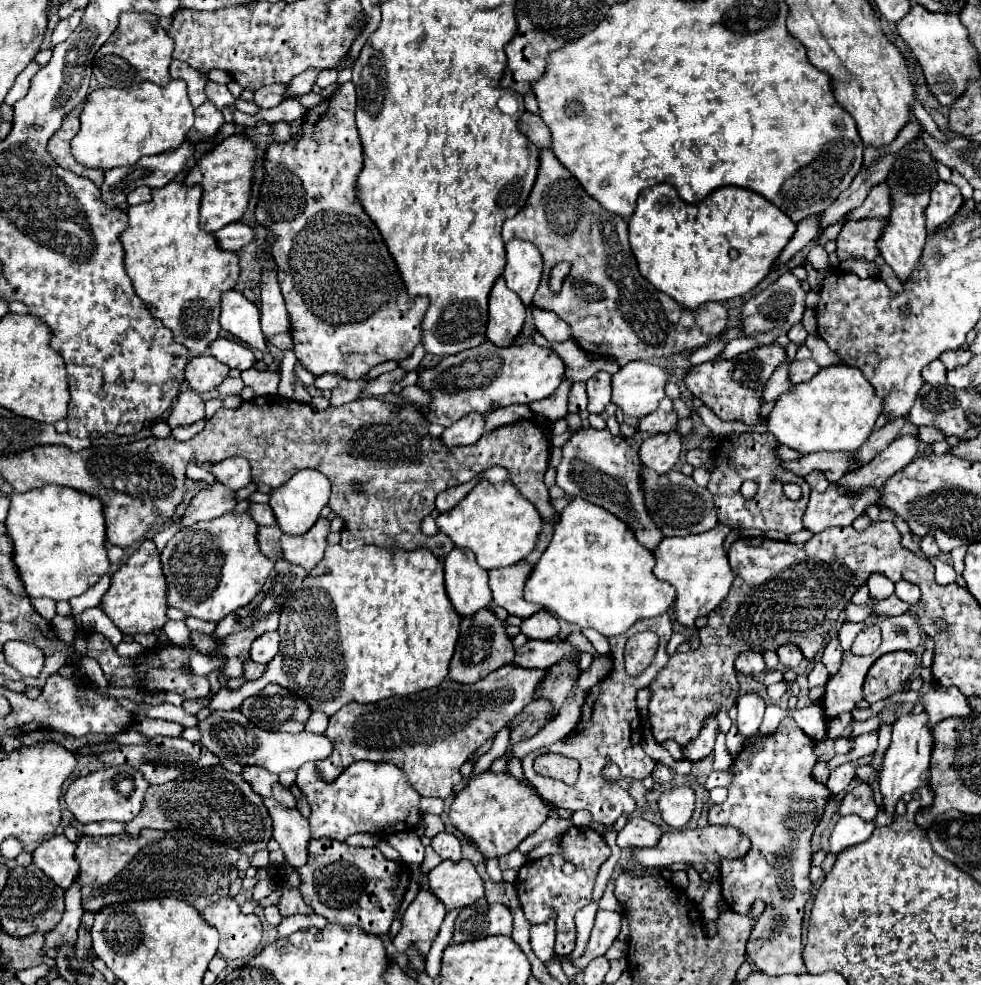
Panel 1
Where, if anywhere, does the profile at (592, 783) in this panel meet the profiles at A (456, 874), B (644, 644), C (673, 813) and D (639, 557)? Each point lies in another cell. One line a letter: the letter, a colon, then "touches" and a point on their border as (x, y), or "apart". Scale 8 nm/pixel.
A: apart
B: touches (653, 657)
C: apart
D: touches (633, 624)

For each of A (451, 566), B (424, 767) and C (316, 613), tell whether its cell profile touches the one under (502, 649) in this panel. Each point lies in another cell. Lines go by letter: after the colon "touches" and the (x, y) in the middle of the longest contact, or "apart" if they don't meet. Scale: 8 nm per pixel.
A: touches (476, 612)
B: touches (480, 678)
C: touches (454, 648)

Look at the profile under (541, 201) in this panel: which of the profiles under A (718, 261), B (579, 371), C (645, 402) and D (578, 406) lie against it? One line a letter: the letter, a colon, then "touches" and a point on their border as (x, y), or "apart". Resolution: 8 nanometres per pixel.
A: touches (653, 284)
B: touches (579, 346)
C: touches (639, 360)
D: apart

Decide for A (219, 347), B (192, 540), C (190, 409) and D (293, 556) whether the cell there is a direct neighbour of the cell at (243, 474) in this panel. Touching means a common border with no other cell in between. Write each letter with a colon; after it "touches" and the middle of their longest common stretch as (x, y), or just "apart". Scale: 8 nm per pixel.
A: apart
B: apart
C: apart
D: apart

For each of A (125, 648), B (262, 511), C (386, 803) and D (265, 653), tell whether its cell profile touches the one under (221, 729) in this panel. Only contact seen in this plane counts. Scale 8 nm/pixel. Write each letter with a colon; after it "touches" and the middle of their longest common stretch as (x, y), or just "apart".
A: apart
B: apart
C: touches (304, 765)
D: apart

